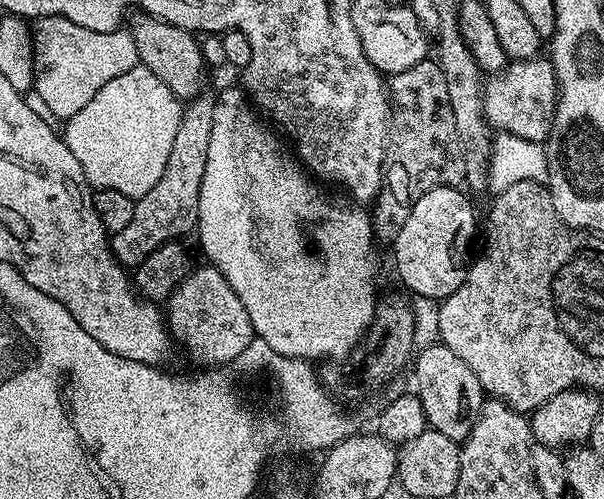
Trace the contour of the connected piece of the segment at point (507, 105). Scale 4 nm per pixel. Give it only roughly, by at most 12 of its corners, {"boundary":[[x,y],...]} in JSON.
{"boundary":[[546,56],[485,79],[495,131],[545,143],[558,81]]}

